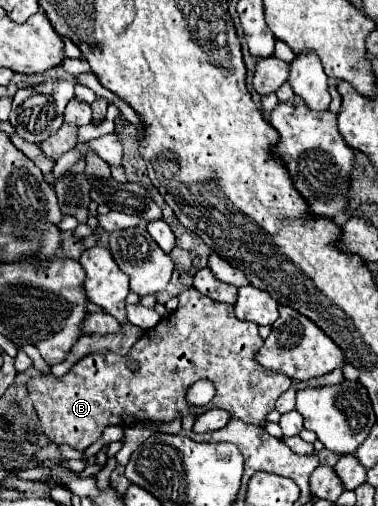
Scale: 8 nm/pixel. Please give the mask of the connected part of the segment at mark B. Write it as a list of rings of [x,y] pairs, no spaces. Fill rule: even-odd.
[[[187,289],[179,293],[177,311],[165,315],[131,347],[129,359],[141,363],[137,373],[127,369],[125,357],[97,351],[75,363],[63,377],[31,377],[27,391],[45,437],[81,451],[95,443],[109,425],[135,425],[149,419],[169,423],[177,413],[183,417],[189,413],[201,415],[213,407],[229,411],[235,419],[261,425],[265,415],[275,409],[277,397],[291,387],[291,379],[255,365],[255,351],[263,345],[257,329],[255,323],[237,319],[233,305],[211,301],[197,289]],[[199,379],[213,381],[217,397],[203,407],[193,407],[185,395],[189,385]]]

